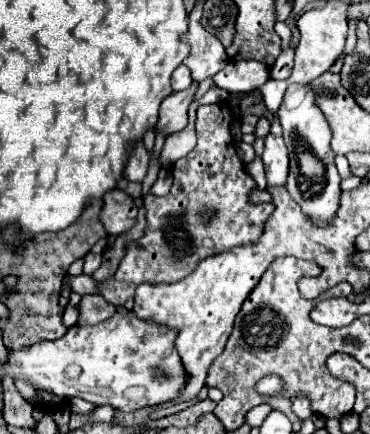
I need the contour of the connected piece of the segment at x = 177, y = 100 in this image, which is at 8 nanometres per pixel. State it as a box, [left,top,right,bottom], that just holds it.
[154,81,198,137]

